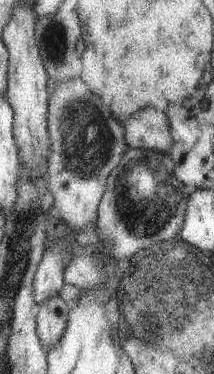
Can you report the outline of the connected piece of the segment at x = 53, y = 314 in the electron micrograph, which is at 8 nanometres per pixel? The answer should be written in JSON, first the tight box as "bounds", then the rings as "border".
{"bounds":[38,298,73,352],"border":[[[50,298],[38,311],[38,335],[49,352],[65,334],[73,304],[61,298]]]}

